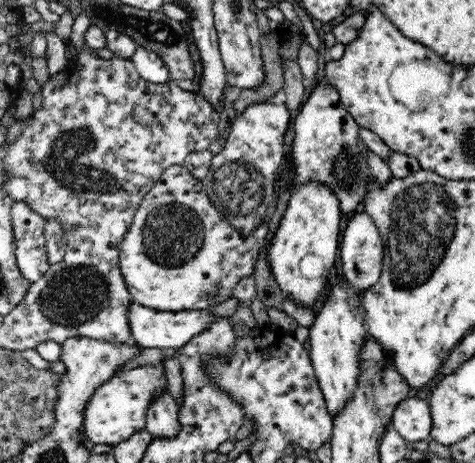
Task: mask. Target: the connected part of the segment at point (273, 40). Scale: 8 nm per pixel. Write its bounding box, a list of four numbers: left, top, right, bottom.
[230,20,306,115]

